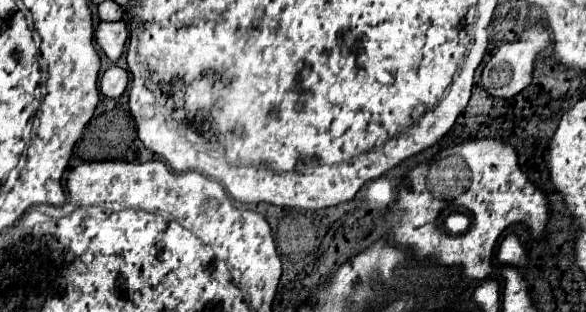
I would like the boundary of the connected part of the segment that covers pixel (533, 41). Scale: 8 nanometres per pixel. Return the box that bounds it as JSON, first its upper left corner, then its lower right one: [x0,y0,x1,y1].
[484,23,550,97]

